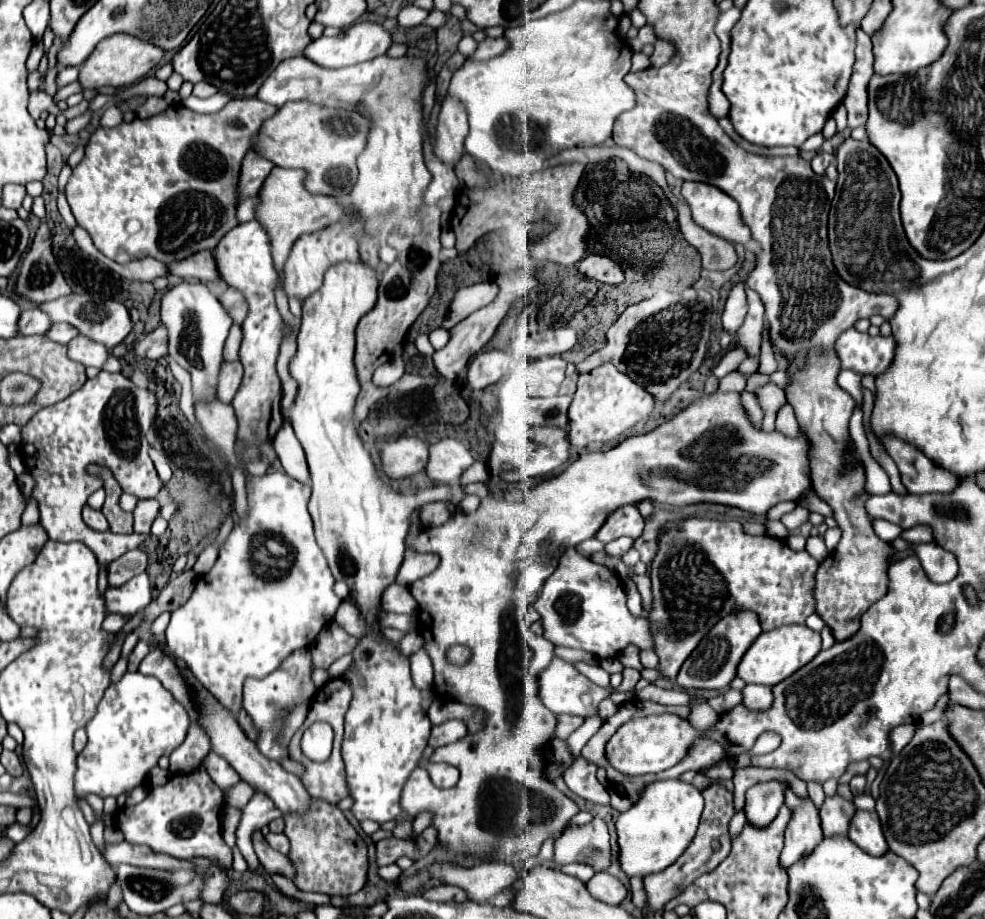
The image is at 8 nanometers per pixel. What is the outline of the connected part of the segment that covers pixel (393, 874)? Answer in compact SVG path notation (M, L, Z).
M396 864L380 867L378 870L380 877L386 881L396 880L400 877L402 869Z

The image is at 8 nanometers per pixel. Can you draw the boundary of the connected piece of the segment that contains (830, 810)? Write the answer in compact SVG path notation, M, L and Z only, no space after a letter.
M840 796L826 798L820 808L820 820L824 836L846 836L854 818L856 806Z

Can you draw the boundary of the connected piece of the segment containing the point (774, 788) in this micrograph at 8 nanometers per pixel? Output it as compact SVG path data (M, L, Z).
M778 780L752 786L746 792L746 806L744 806L748 824L752 824L758 830L766 828L776 818L780 806L784 804L784 798L782 798L784 788L786 786Z

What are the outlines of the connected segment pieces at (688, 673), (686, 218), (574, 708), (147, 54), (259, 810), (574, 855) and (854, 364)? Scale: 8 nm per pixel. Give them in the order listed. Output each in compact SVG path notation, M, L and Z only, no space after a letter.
M734 612L722 622L718 622L696 646L696 650L686 658L682 664L676 684L682 688L704 688L704 690L722 690L730 688L730 682L736 678L738 664L744 656L744 652L752 646L752 642L760 636L760 622L758 614L754 612Z
M678 212L678 224L680 224L680 232L686 238L686 242L698 248L702 256L702 268L726 270L736 264L734 246L728 240L718 238L712 232L706 232L702 226L698 226L692 220L690 212Z
M558 656L552 658L550 666L544 668L538 674L538 698L542 700L542 704L554 712L556 716L564 714L564 716L594 716L598 704L610 696L610 690L604 690L600 686L596 686L594 682L590 682L584 674L580 674L576 670L576 666L568 660L562 660Z
M112 34L110 38L102 40L96 50L90 54L90 58L80 68L80 84L84 88L98 88L98 86L132 86L138 80L142 80L152 68L160 64L164 56L164 50L158 46L152 46L150 42L136 38L132 34Z
M254 788L254 796L250 798L250 802L242 808L242 816L238 822L238 830L236 830L236 846L240 848L242 856L248 862L250 870L258 868L258 856L254 852L254 832L262 830L264 826L268 826L270 820L280 818L282 812L274 806L274 802L260 790Z
M594 818L584 826L568 826L554 842L554 860L558 864L586 862L594 864L596 872L610 866L608 828L604 820Z
M848 328L838 336L834 352L840 360L840 370L854 370L860 376L876 378L892 366L896 346L898 342L892 334L870 336Z

